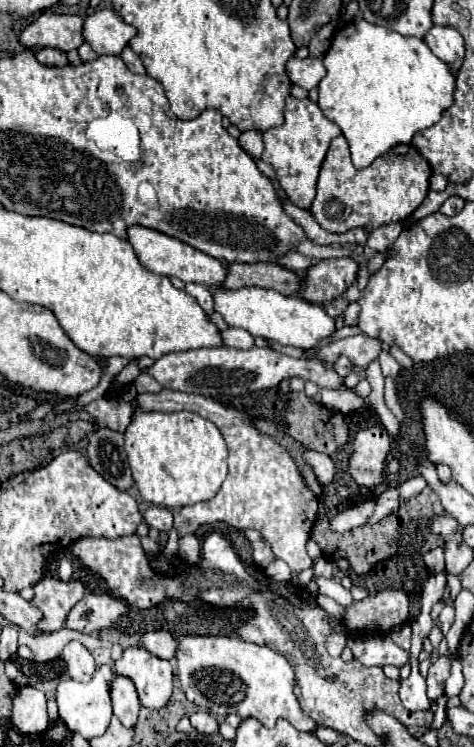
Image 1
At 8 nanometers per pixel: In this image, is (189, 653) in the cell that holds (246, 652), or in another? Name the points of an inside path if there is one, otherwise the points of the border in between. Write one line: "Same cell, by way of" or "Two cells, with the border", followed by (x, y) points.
Same cell, by way of (217, 659)

